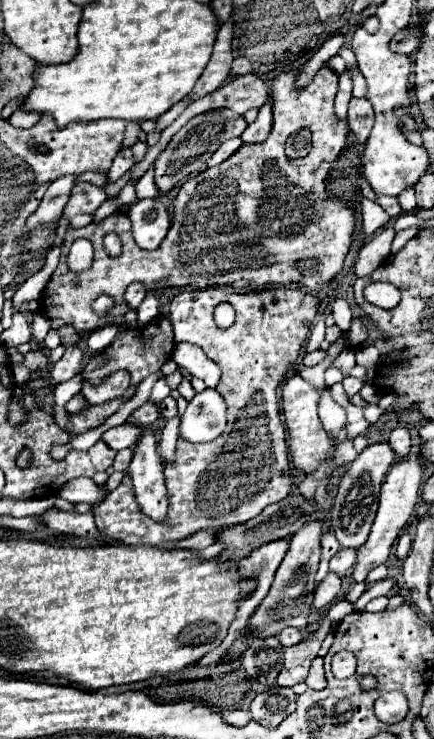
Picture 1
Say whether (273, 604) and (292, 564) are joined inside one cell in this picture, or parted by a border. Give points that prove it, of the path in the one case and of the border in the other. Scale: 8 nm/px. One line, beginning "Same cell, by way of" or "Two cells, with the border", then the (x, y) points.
Same cell, by way of (279, 584)

